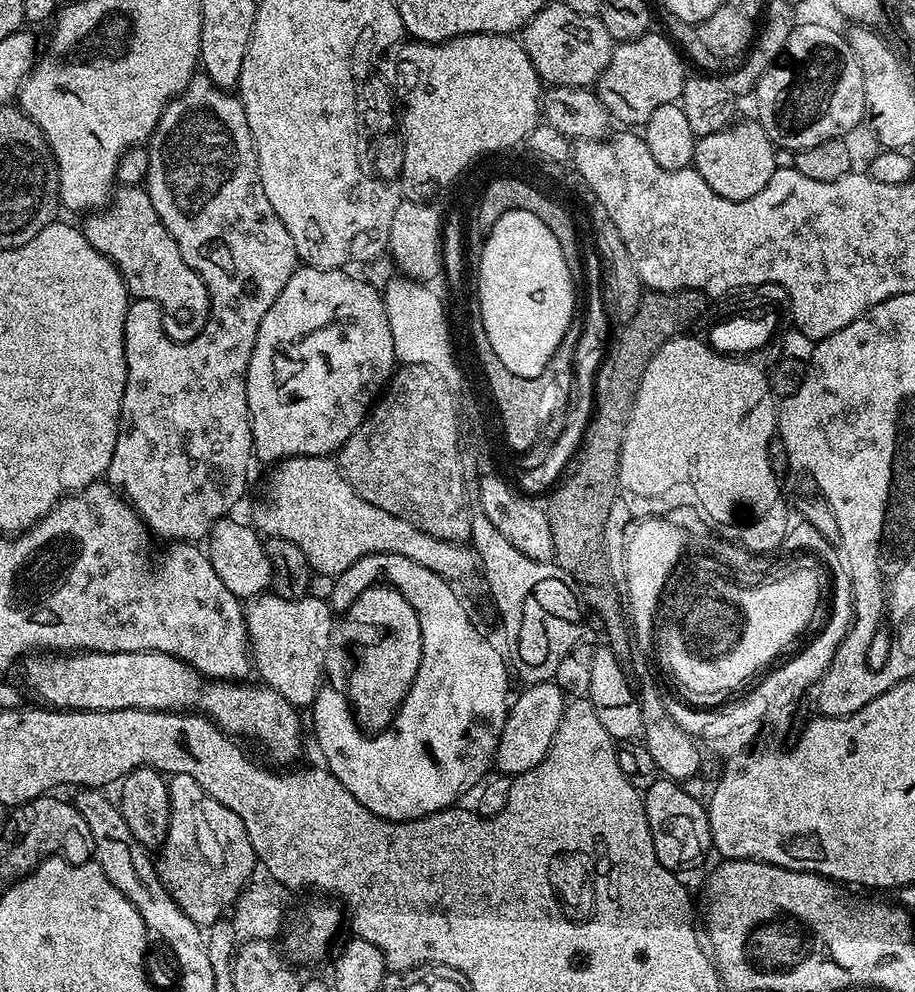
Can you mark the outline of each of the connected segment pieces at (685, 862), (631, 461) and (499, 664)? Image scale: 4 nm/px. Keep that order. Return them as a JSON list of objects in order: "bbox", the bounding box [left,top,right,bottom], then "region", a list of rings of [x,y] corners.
[{"bbox":[643,778,712,870],"region":[[[667,778],[656,780],[643,797],[650,834],[654,838],[654,854],[658,854],[658,862],[662,862],[662,866],[673,870],[692,868],[710,852],[712,835],[705,805],[690,798],[677,781]]]},{"bbox":[619,334,778,519],"region":[[[689,334],[676,335],[671,340],[665,341],[663,345],[648,359],[645,372],[642,374],[640,388],[637,390],[636,401],[633,403],[632,413],[629,414],[629,422],[625,430],[625,440],[622,442],[619,487],[625,492],[633,492],[639,498],[656,496],[658,490],[670,484],[692,487],[696,500],[704,509],[705,517],[713,515],[720,519],[727,519],[736,511],[736,508],[747,507],[762,510],[772,502],[773,489],[772,476],[769,476],[769,469],[774,465],[768,459],[768,447],[778,432],[778,400],[772,395],[772,385],[765,369],[758,366],[750,366],[747,359],[733,358],[731,355],[724,355],[709,347],[702,339],[695,340]]]},{"bbox":[310,552,510,820],"region":[[[374,552],[370,556],[358,558],[341,576],[335,577],[330,595],[333,609],[347,610],[358,598],[383,578],[399,590],[420,615],[422,634],[422,662],[418,674],[400,704],[394,726],[383,732],[365,734],[357,724],[354,709],[343,691],[335,692],[328,686],[321,687],[316,701],[310,705],[312,728],[316,731],[316,744],[324,755],[323,763],[333,772],[362,806],[383,820],[417,820],[419,816],[429,816],[444,808],[451,808],[464,792],[470,790],[479,780],[489,775],[496,758],[496,747],[504,729],[510,707],[508,696],[508,676],[510,668],[505,657],[476,629],[470,613],[464,609],[460,596],[449,581],[442,579],[434,570],[402,558],[402,554]]]}]

